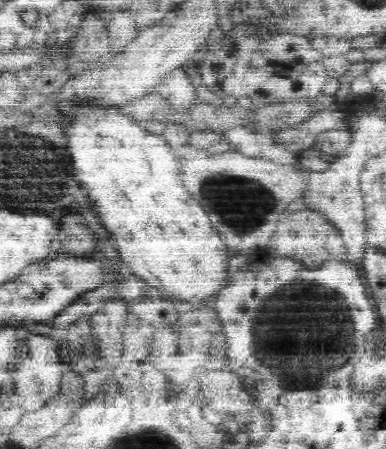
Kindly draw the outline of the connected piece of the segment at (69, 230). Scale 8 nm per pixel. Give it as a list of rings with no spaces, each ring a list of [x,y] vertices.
[[[67,216],[59,222],[59,234],[63,253],[71,253],[80,257],[93,257],[94,242],[90,236],[86,220],[81,216]]]

